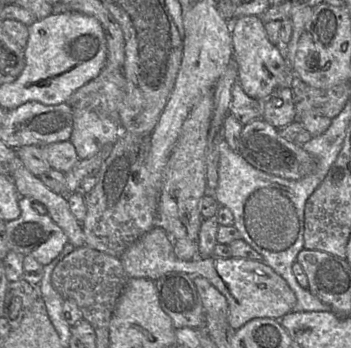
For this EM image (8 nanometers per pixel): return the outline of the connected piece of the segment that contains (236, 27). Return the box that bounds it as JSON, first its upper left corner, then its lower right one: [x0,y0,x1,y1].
[230,16,294,101]

